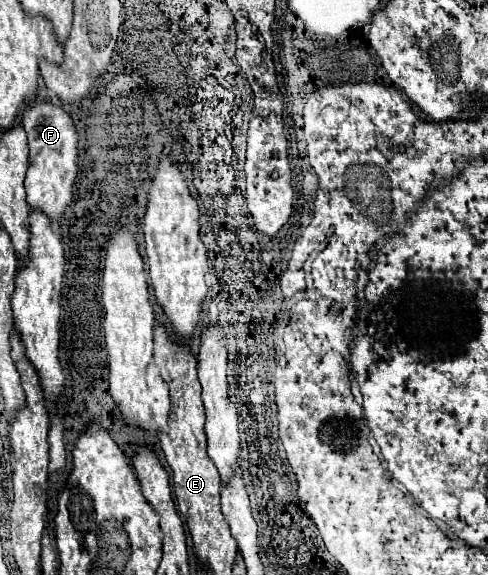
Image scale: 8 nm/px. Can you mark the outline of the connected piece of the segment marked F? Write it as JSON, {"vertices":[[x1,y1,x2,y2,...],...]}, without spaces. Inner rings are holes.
{"vertices":[[37,99,31,109,23,113,23,127,29,143,29,169,25,177,29,209,47,213,51,223,59,225,73,201,73,185,77,177,77,133,73,121,63,107]]}

